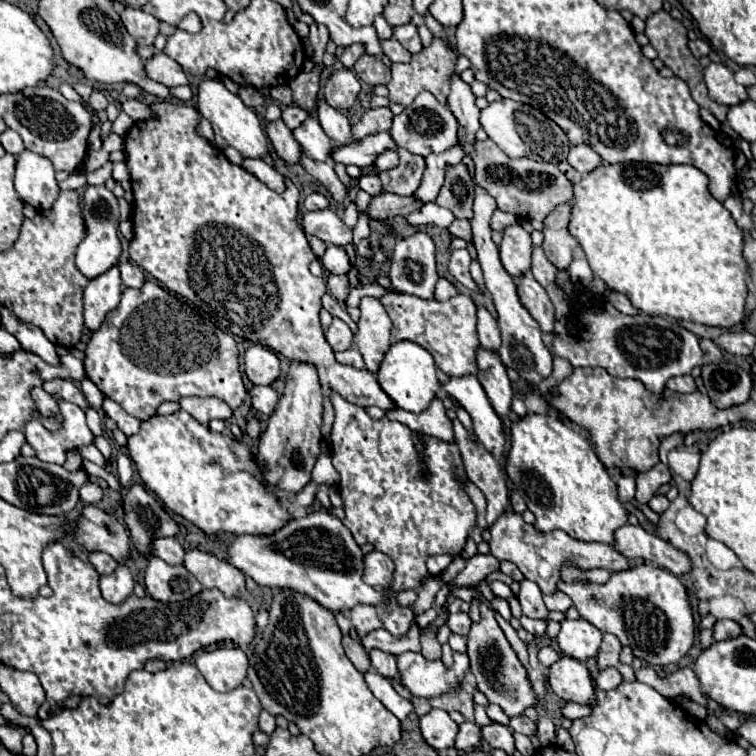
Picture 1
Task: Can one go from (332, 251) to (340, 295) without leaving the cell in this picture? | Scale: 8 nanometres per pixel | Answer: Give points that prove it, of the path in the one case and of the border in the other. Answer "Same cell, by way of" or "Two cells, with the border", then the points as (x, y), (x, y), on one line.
Two cells, with the border (326, 274), (332, 273), (342, 275), (348, 273)

